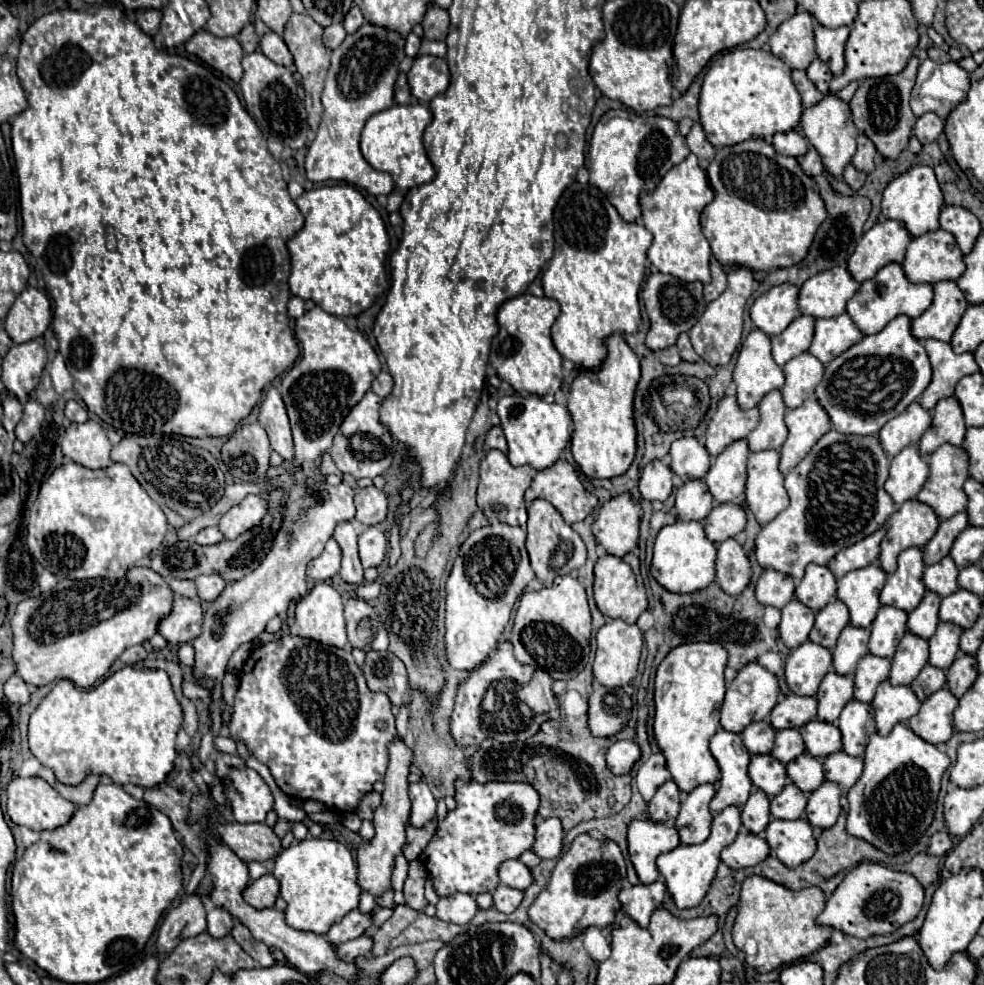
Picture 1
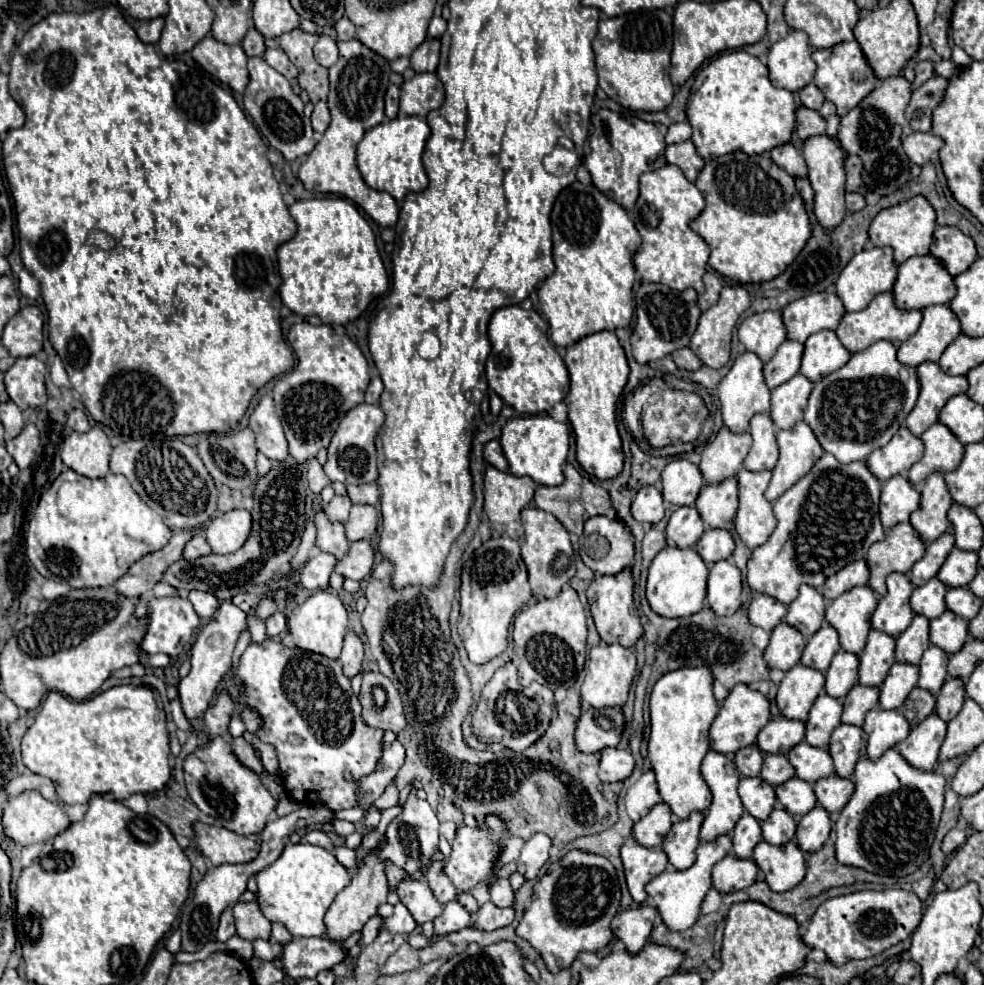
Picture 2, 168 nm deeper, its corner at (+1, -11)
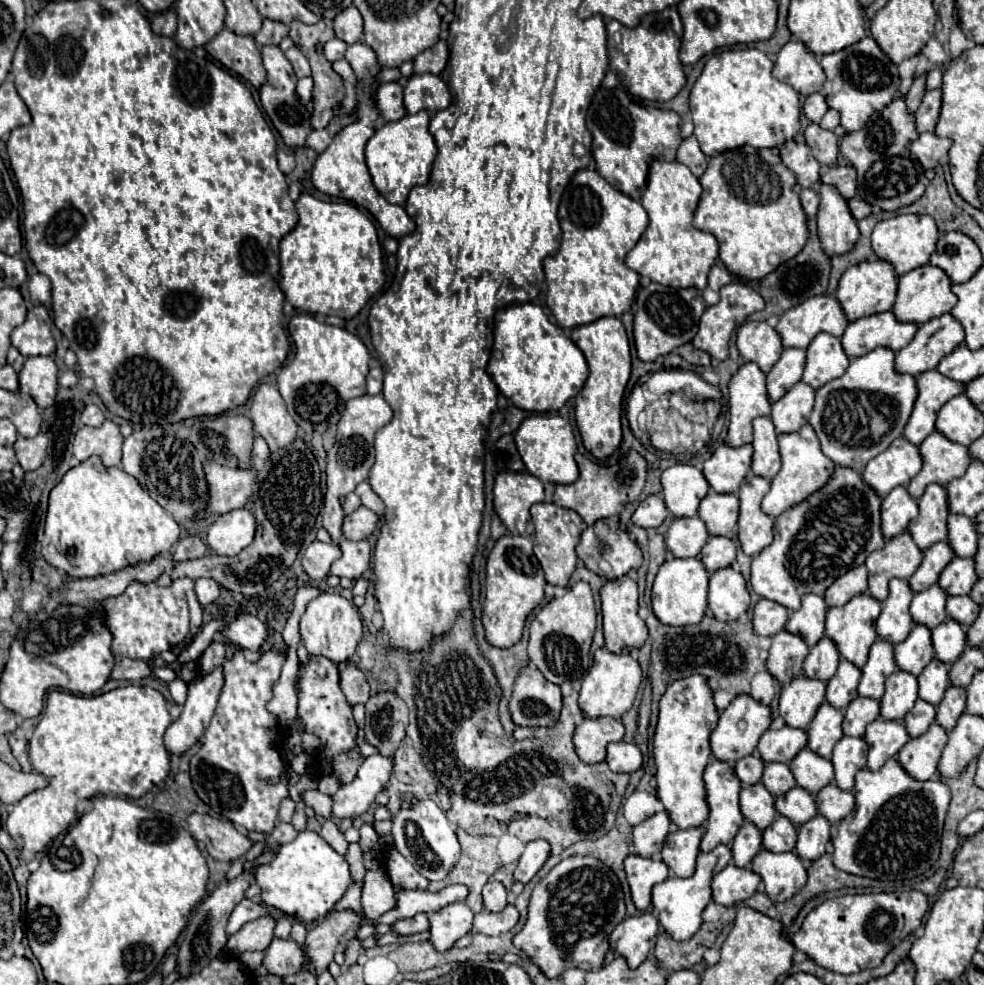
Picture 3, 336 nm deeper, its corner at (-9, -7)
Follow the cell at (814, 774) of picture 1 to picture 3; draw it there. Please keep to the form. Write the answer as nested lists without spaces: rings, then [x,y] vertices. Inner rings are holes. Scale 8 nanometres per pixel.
[[[794,786],[790,792],[786,792],[786,796],[778,796],[774,806],[780,814],[790,818],[796,826],[808,822],[818,812],[818,806],[814,804],[814,794],[806,792],[800,786]]]

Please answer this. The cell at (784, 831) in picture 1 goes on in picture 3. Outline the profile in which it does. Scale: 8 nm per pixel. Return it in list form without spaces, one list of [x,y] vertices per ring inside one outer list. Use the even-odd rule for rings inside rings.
[[[762,848],[754,860],[752,870],[758,872],[766,884],[766,894],[774,902],[784,902],[800,892],[806,884],[806,868],[796,852],[770,852]]]

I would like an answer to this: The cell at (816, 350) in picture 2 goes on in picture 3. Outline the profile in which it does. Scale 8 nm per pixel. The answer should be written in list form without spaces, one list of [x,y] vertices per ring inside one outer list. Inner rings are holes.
[[[820,332],[810,346],[806,348],[806,368],[804,368],[804,382],[812,388],[820,388],[826,382],[842,376],[850,364],[840,338]]]

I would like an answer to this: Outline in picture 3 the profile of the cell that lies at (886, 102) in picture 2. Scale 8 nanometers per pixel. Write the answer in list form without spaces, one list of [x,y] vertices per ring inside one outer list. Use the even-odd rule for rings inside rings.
[[[898,94],[886,108],[874,112],[858,132],[848,132],[840,144],[842,156],[858,170],[858,196],[882,210],[898,210],[912,204],[926,190],[926,176],[922,164],[910,152],[912,140],[918,138],[914,116],[906,108],[906,98]]]

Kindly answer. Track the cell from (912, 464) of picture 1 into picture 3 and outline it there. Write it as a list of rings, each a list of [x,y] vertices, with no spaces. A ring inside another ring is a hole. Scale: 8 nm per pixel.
[[[896,486],[882,500],[882,532],[884,538],[892,538],[902,534],[910,520],[918,516],[918,502],[908,494],[904,486]]]

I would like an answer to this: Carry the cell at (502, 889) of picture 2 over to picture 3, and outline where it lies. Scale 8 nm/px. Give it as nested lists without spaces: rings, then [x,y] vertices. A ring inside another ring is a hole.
[[[488,882],[482,890],[482,898],[484,898],[484,908],[492,910],[492,912],[500,912],[502,908],[508,906],[508,890],[504,888],[502,882]]]

